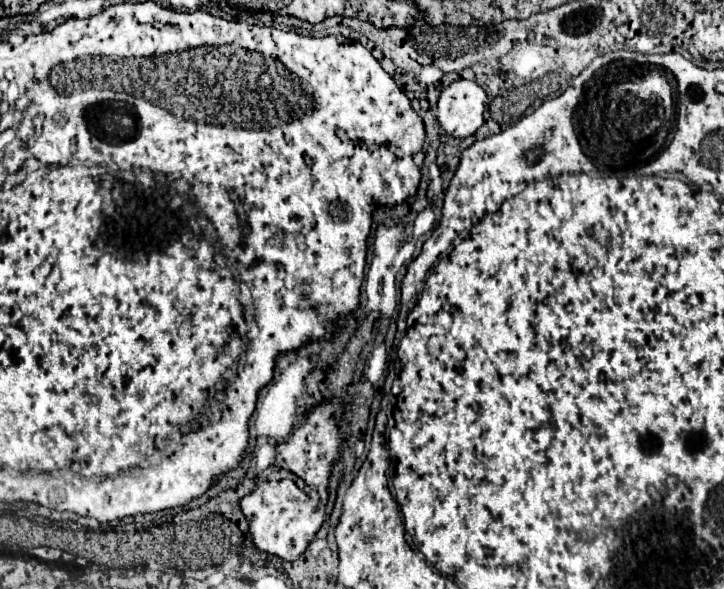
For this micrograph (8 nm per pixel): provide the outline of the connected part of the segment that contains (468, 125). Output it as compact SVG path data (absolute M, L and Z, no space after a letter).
M456 80L440 92L438 122L448 136L472 136L484 122L486 104L486 92L478 82Z

